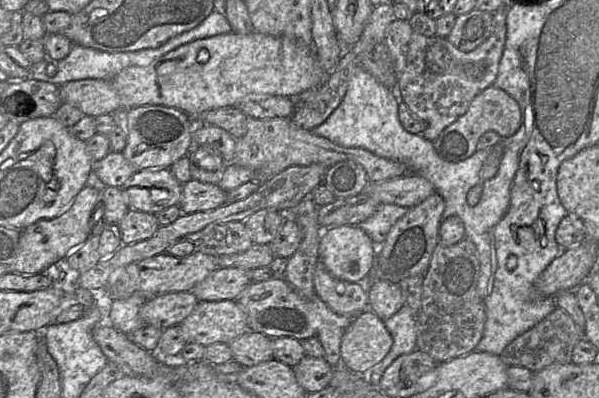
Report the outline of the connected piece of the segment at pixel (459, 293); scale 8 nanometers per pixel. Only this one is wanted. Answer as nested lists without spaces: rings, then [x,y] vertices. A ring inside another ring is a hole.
[[[465,237],[452,246],[437,243],[422,284],[421,305],[416,315],[416,349],[428,354],[438,364],[474,351],[482,337],[486,314],[484,301],[477,291],[479,276],[478,253],[470,239]]]

